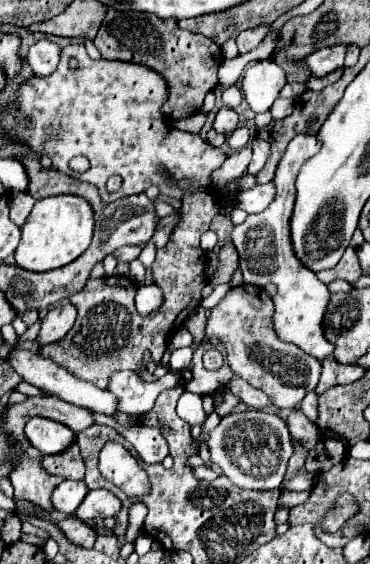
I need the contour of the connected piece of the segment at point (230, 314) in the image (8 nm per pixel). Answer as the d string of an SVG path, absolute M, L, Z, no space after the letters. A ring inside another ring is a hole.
M241 284L231 288L225 298L211 310L205 334L223 342L227 348L227 362L237 376L263 390L269 398L273 398L277 408L295 408L307 392L315 390L321 364L313 356L301 352L297 346L281 342L273 330L271 316L273 300L269 294L259 286Z

